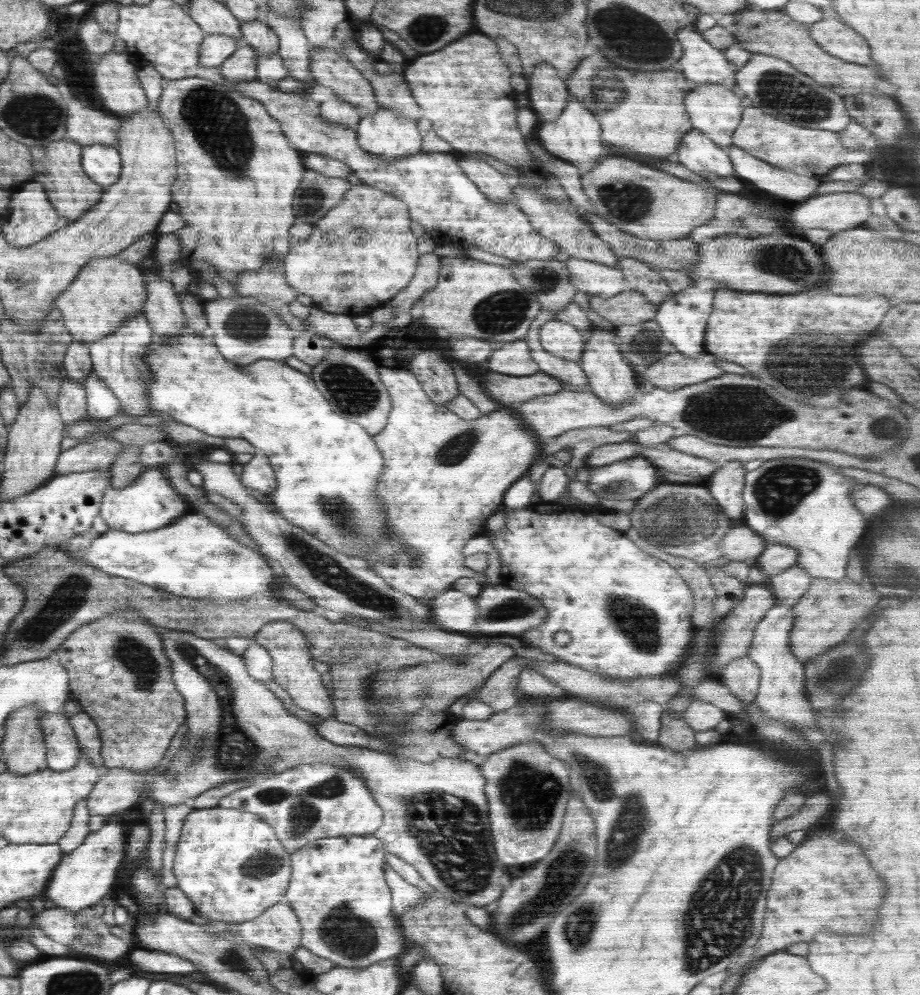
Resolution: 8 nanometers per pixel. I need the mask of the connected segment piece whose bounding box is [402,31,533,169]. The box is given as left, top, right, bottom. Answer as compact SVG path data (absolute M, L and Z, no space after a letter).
M478 31L468 32L442 50L416 58L418 60L414 60L414 64L412 60L409 61L402 77L423 110L423 118L432 121L431 130L452 146L454 154L484 153L515 169L526 168L532 162L533 154L528 150L525 138L516 124L518 93L510 84L512 74L507 64L502 62L495 39Z

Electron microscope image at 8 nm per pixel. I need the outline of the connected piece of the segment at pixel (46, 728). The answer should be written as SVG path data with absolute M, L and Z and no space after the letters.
M45 713L40 725L46 740L48 768L57 772L76 768L81 752L70 720L60 713Z

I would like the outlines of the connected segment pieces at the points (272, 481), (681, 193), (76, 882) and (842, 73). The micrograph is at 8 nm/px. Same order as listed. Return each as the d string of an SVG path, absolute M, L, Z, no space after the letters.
M260 452L243 464L240 480L247 488L259 490L268 496L276 489L276 474L272 470L270 459Z
M629 156L602 158L590 172L581 172L581 185L598 216L616 225L622 232L641 239L684 239L698 226L714 217L716 199L724 194L712 186L704 188L674 175L642 166Z
M114 814L104 822L102 828L88 833L82 844L66 853L64 860L54 870L53 880L44 889L42 898L50 899L56 907L70 911L80 911L100 903L100 898L107 895L112 884L117 882L118 870L126 856L126 836L128 832L122 824L122 816Z
M746 8L738 12L738 22L732 27L733 36L736 43L744 50L751 53L766 54L776 58L782 58L789 62L791 66L812 76L818 84L828 84L828 86L844 86L844 88L862 88L864 84L878 82L880 78L876 76L876 68L870 66L856 66L842 62L834 58L832 54L826 54L810 36L810 25L802 24L792 20L790 16L782 11L760 10L756 8Z

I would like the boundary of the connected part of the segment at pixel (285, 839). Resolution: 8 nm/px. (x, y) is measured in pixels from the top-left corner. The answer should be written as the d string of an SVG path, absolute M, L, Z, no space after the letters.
M313 763L256 780L220 799L218 807L257 815L274 829L288 854L321 838L372 835L383 817L370 791L349 769L327 763Z

